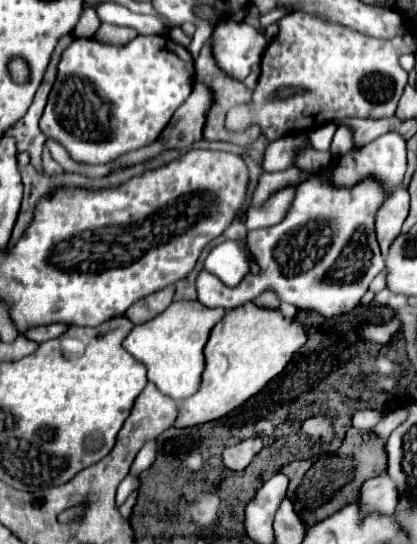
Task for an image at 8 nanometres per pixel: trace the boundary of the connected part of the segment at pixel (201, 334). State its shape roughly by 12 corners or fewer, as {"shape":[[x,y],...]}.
{"shape":[[172,301],[124,341],[174,401],[200,389],[224,309]]}

